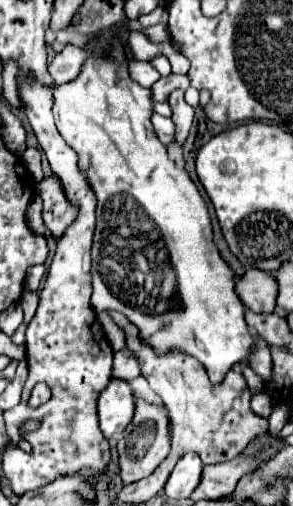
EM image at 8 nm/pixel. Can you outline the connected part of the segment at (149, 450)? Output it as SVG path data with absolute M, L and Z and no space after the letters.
M142 397L136 399L136 413L132 423L122 433L122 439L118 441L118 455L120 455L120 477L124 483L134 483L138 479L148 477L168 455L170 451L170 429L168 429L168 417L158 405L152 405L144 401Z

